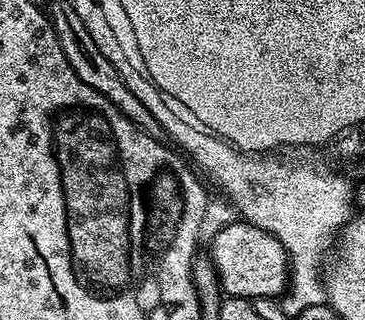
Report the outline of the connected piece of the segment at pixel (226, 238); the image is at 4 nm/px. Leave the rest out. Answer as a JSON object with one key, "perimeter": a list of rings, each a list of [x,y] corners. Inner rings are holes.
{"perimeter":[[[245,221],[230,223],[214,235],[208,258],[218,274],[218,284],[235,299],[273,299],[285,292],[290,281],[290,257],[284,245],[264,229]]]}

